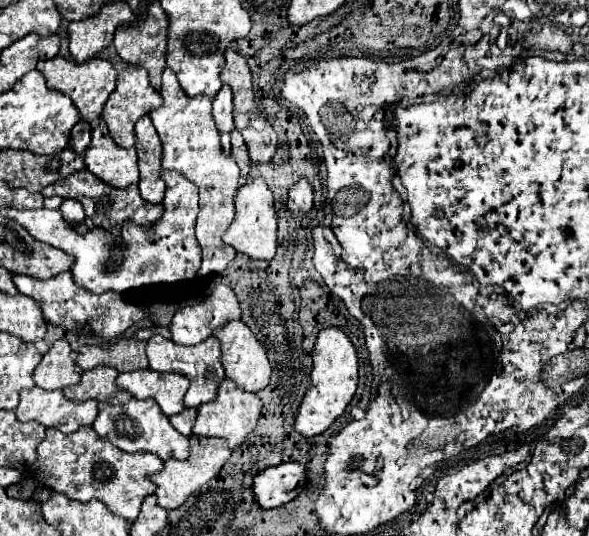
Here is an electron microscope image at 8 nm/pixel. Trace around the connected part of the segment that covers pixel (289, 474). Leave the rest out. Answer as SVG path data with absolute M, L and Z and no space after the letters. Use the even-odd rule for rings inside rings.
M287 462L273 468L265 468L253 478L255 504L263 510L279 508L291 502L305 488L305 466L299 462Z

